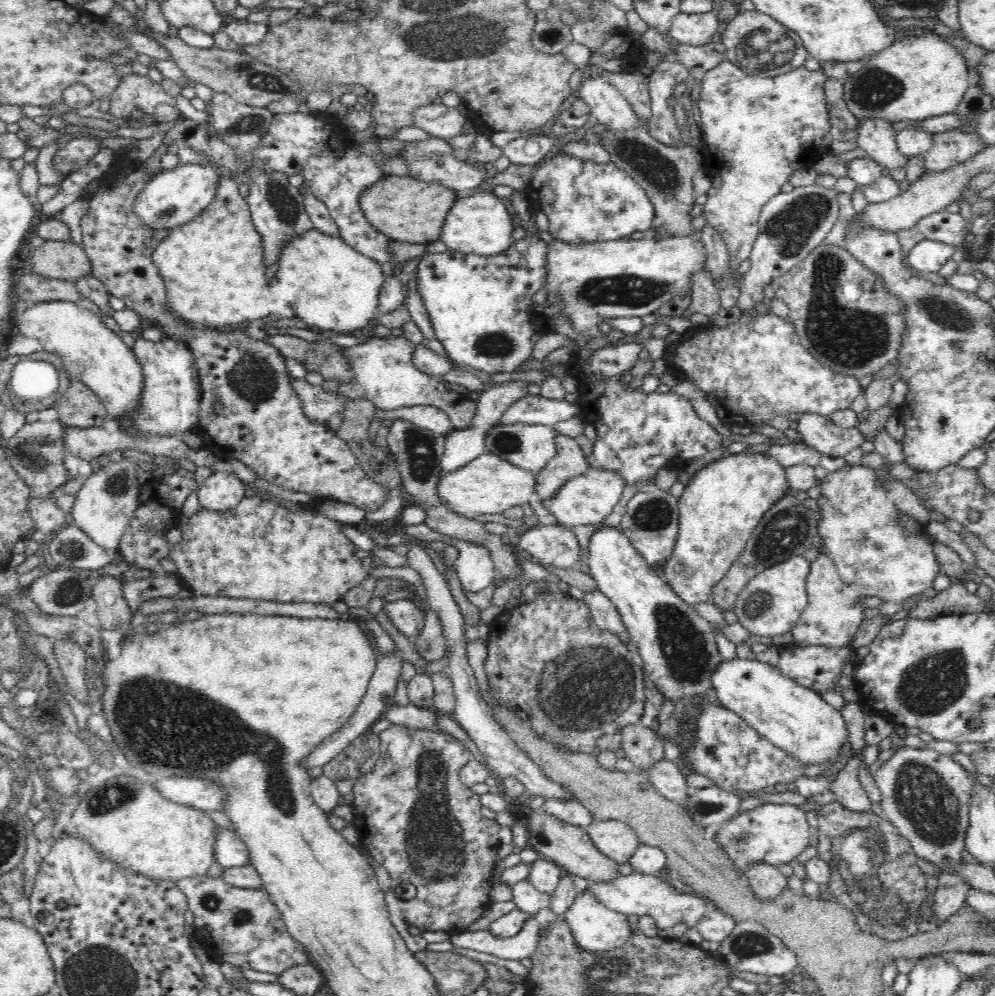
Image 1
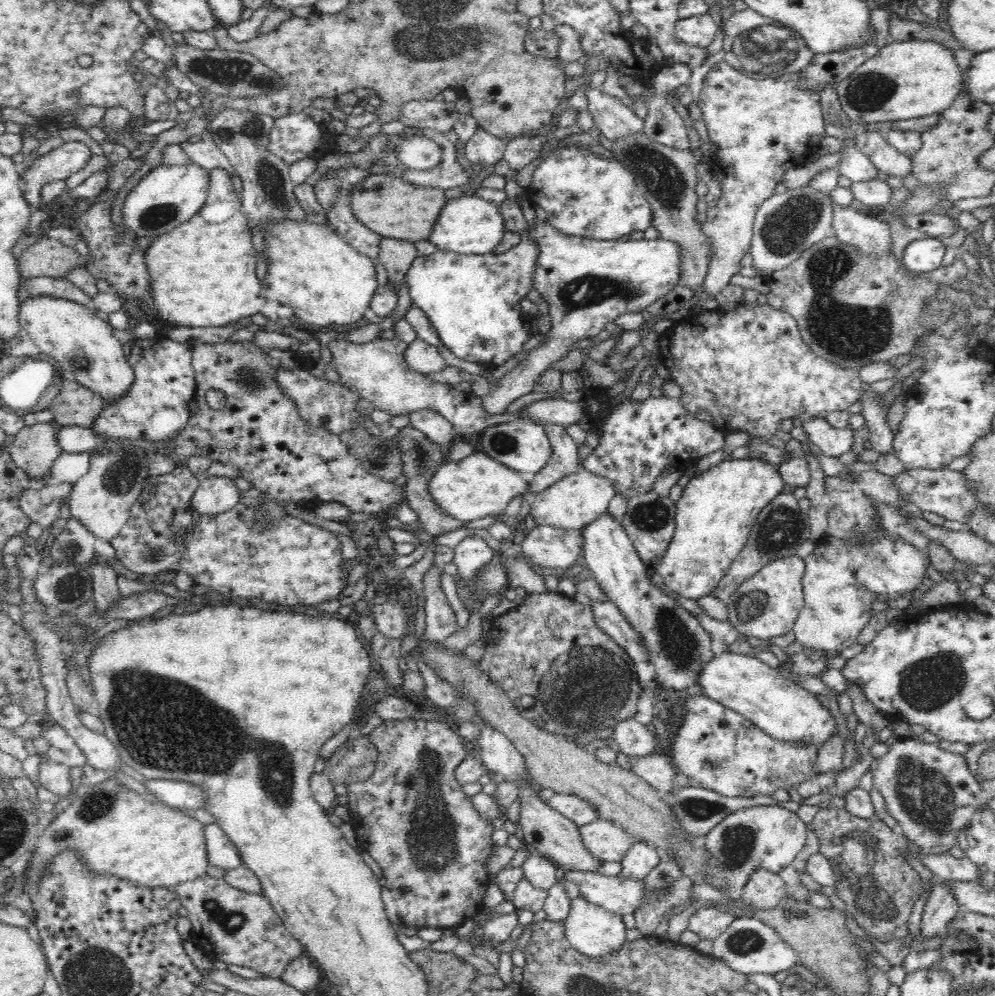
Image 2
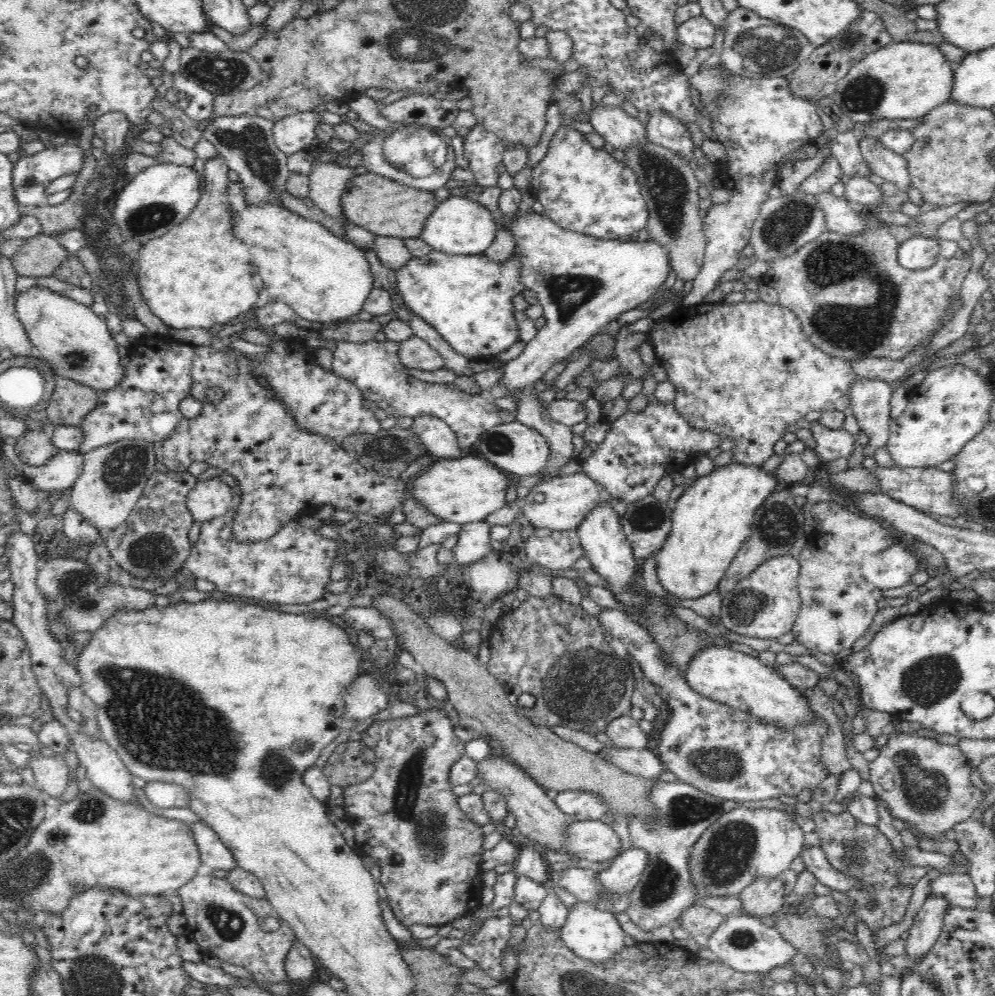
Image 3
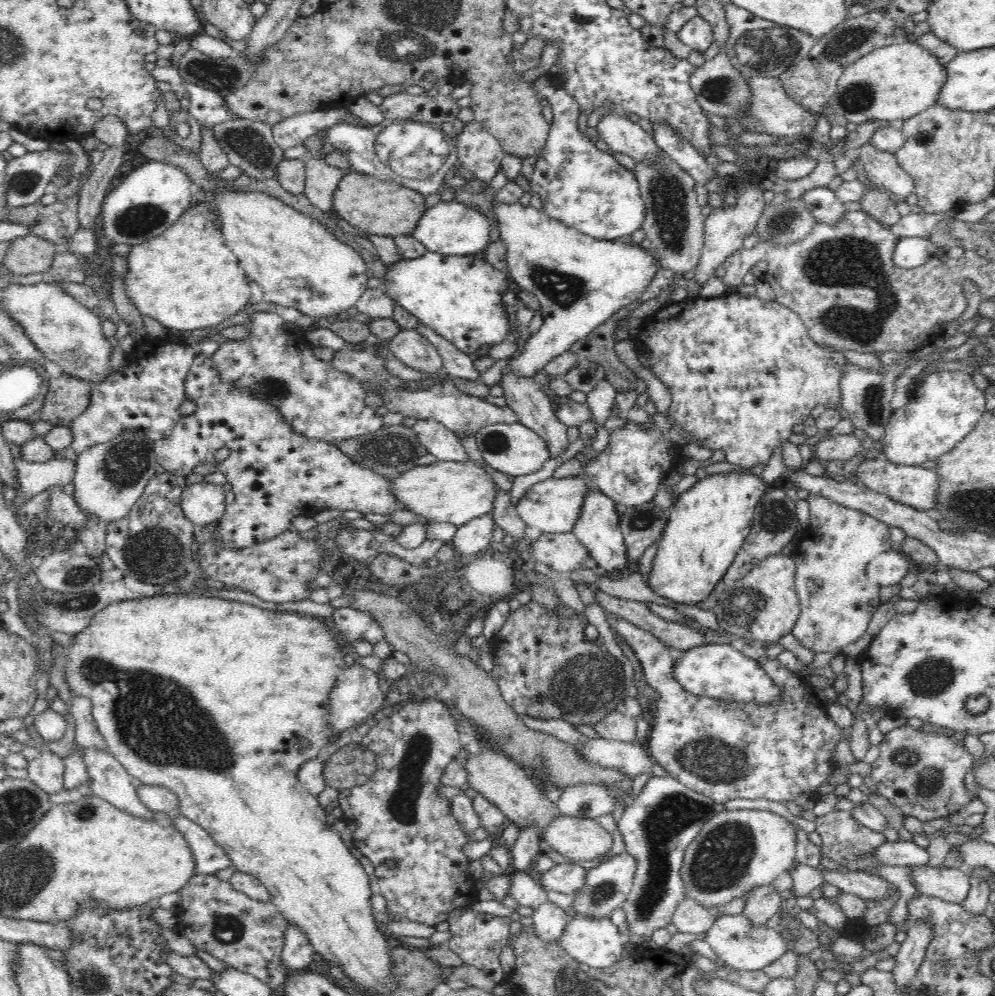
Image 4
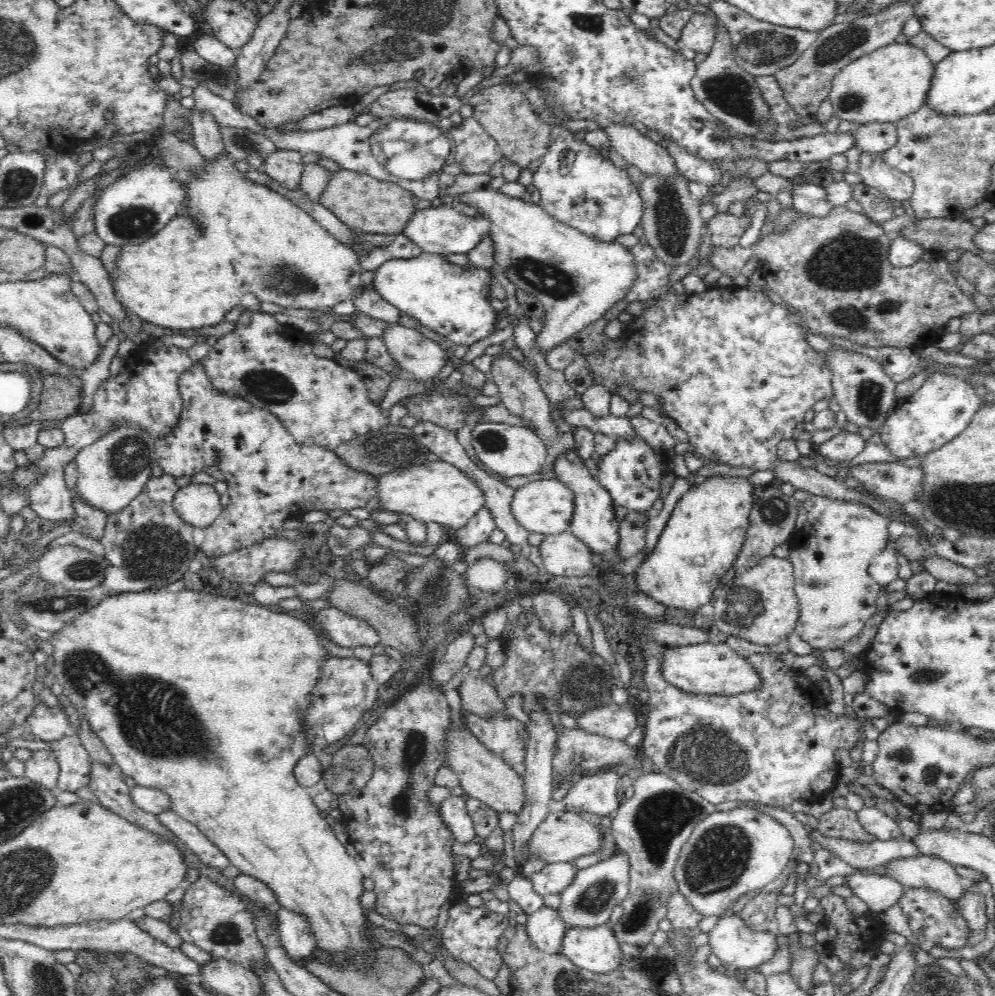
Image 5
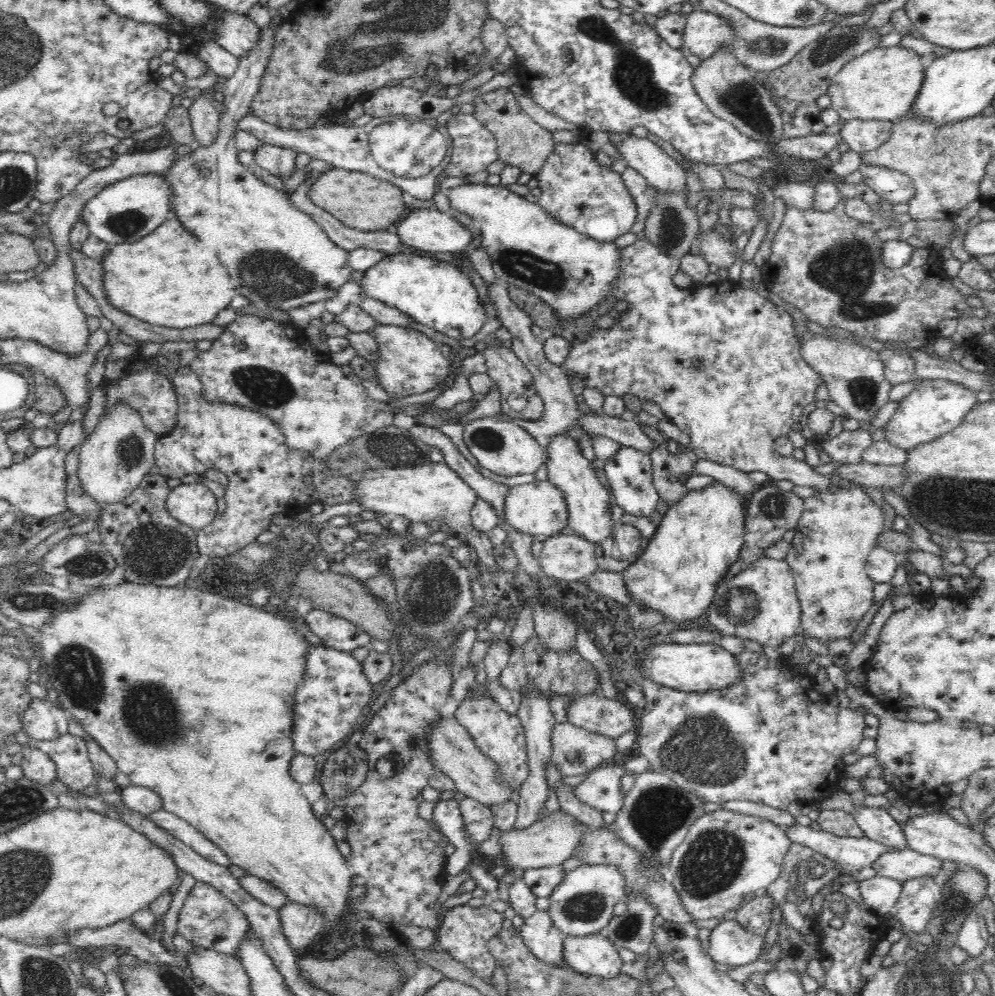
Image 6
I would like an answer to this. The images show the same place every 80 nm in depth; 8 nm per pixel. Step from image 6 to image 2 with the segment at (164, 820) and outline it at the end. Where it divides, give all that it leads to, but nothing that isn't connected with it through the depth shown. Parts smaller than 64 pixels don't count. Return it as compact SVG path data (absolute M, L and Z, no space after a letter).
M216 823L204 825L203 833L210 865L228 871L243 864L238 849Z

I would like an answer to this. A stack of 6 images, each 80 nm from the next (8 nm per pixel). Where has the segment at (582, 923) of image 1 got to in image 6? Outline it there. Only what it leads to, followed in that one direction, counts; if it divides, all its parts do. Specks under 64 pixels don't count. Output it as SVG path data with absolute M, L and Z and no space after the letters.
M602 932L566 937L563 955L565 964L576 972L598 978L616 978L623 963L618 949Z

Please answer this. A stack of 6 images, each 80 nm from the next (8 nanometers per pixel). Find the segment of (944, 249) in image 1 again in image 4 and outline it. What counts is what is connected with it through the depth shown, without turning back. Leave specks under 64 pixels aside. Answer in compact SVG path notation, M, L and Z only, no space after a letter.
M902 237L896 244L893 263L901 269L913 269L930 262L930 256L938 252L938 247L926 238Z

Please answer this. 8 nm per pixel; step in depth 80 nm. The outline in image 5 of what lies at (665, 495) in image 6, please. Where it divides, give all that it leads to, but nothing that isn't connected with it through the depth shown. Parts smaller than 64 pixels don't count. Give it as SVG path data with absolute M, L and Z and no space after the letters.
M638 414L630 419L632 427L636 429L637 436L640 436L652 448L654 453L658 455L663 476L673 472L673 462L676 455L674 446L677 444L676 438L666 431L666 428L660 422L650 421L641 414Z

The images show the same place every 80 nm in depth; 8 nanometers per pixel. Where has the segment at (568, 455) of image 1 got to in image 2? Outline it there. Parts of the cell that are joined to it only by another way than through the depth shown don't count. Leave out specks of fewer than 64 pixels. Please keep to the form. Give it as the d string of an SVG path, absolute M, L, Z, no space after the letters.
M552 423L541 425L547 432L553 454L546 467L537 472L529 484L529 491L532 493L539 493L562 480L567 474L582 470L583 466L583 462L578 457L579 445L574 443L572 437L566 433L565 426Z

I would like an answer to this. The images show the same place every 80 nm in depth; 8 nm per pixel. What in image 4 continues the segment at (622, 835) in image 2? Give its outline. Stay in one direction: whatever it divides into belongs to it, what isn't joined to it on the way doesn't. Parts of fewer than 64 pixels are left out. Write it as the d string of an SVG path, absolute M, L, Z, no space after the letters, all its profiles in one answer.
M554 817L540 838L552 850L577 863L601 858L612 848L612 835L596 819Z

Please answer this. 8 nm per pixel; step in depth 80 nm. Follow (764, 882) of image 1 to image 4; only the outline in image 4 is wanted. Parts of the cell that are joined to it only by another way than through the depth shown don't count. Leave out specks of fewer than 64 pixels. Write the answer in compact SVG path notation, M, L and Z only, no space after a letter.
M770 884L756 886L746 895L742 914L754 925L765 926L766 922L780 910L780 892Z

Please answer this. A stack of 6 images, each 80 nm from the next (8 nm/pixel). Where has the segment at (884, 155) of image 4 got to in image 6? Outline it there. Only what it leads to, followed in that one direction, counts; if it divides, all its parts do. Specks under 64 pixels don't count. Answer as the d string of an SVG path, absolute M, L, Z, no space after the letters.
M861 162L859 171L864 177L863 182L892 205L909 204L915 196L914 182L898 170Z

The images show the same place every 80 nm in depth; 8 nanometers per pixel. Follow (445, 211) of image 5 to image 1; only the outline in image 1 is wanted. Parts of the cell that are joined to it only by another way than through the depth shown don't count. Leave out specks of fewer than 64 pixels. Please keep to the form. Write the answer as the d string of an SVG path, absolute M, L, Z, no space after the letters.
M495 192L477 193L468 198L458 198L446 216L440 241L450 251L490 257L506 252L514 244L512 234L516 228L512 216Z

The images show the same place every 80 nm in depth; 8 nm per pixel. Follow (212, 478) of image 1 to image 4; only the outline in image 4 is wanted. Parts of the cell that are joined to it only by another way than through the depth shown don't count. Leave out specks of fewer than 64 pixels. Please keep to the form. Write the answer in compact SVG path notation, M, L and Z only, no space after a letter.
M205 481L188 485L179 498L183 513L193 524L206 526L217 522L226 510L224 487Z

